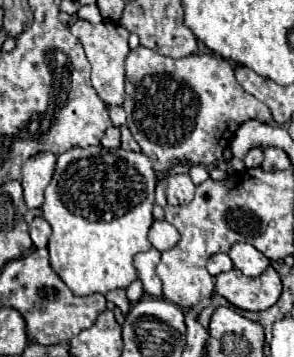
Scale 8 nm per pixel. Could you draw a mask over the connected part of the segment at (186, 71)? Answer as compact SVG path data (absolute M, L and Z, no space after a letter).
M137 46L125 58L125 94L123 110L127 112L127 126L143 154L153 162L155 172L167 172L175 164L215 164L221 160L223 150L229 146L235 130L243 122L255 118L269 124L273 120L271 110L237 84L231 62L221 56L217 58L215 54L191 54L173 60L151 48Z

